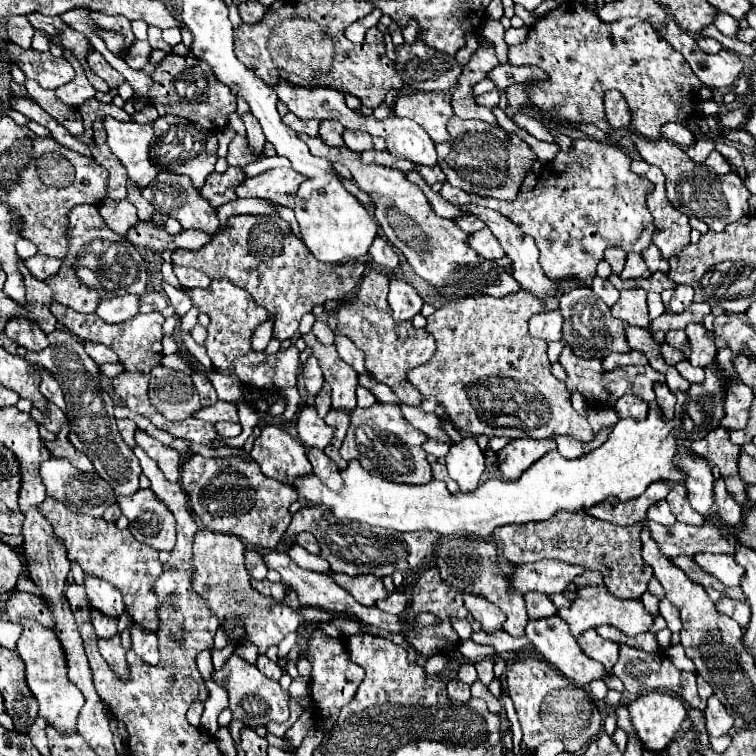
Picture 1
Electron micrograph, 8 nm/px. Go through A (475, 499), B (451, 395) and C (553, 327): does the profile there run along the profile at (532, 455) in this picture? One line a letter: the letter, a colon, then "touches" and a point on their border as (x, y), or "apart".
A: touches (529, 466)
B: touches (533, 438)
C: apart

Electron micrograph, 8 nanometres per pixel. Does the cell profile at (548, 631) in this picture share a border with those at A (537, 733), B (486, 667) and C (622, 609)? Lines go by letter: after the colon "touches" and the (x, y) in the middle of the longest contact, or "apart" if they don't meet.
A: touches (562, 673)
B: apart
C: touches (567, 626)

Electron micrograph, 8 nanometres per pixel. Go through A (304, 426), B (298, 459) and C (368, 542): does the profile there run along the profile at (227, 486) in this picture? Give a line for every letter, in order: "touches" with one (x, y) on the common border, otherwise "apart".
A: apart
B: touches (270, 476)
C: touches (284, 529)

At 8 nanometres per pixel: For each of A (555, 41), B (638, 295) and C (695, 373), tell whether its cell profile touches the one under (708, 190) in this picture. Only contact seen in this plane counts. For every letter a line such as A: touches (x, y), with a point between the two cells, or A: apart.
A: touches (644, 136)
B: apart
C: apart

